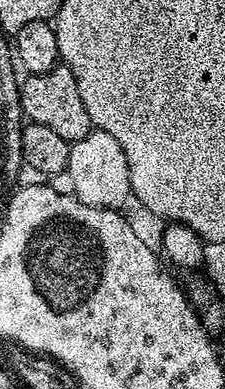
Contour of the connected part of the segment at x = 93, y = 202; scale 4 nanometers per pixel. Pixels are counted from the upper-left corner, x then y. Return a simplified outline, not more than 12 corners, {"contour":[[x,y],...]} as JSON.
{"contour":[[113,133],[73,141],[72,195],[93,208],[131,203],[130,160]]}

